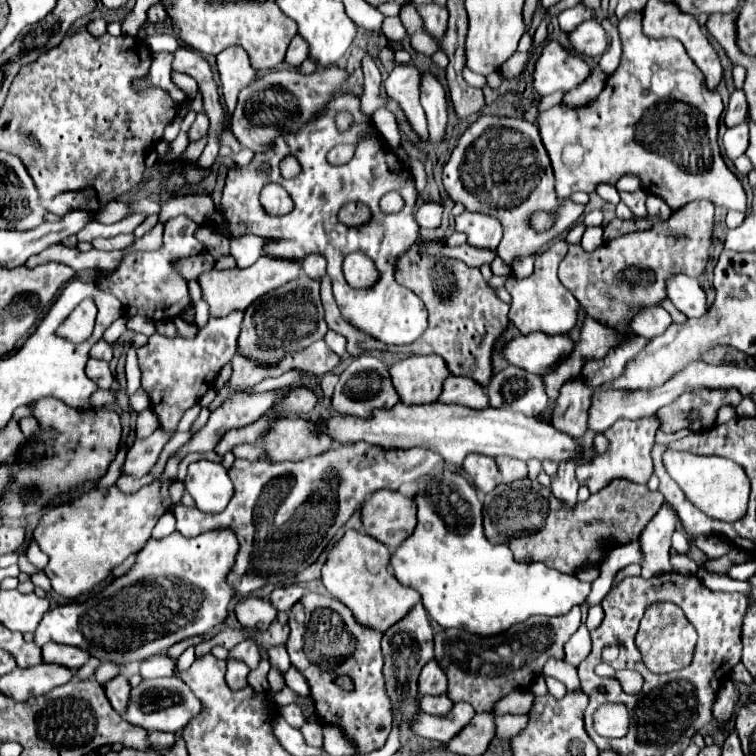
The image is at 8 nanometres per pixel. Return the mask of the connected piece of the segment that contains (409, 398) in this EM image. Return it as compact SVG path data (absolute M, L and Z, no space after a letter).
M413 355L391 367L393 385L403 403L419 405L439 399L445 379L451 375L447 363L439 355Z

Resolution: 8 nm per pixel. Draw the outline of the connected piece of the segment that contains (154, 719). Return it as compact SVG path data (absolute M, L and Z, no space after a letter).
M161 677L161 679L145 679L141 685L131 689L131 705L123 715L133 725L139 725L149 731L179 731L193 717L201 715L203 703L191 693L191 689L179 677Z

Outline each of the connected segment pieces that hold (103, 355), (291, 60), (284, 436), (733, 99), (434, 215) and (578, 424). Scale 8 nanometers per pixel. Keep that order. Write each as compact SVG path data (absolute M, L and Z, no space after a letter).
M99 339L95 345L93 345L93 349L89 351L89 355L91 357L95 357L95 359L103 359L103 361L111 361L111 345L107 345L103 339Z
M295 35L295 37L293 37L293 41L291 41L291 43L289 43L289 47L287 47L285 63L287 63L287 65L297 67L303 59L307 59L307 43L303 41L303 37Z
M277 419L271 433L263 437L269 461L301 461L321 455L333 447L333 437L319 433L317 421Z
M735 89L729 97L727 111L725 111L725 125L741 125L747 119L747 99L742 89Z
M427 201L423 203L417 213L415 213L415 221L419 223L419 227L423 229L433 229L441 223L441 213L443 213L443 205L441 203L433 203L433 201Z
M577 377L561 387L551 423L567 435L585 435L591 407L591 389Z

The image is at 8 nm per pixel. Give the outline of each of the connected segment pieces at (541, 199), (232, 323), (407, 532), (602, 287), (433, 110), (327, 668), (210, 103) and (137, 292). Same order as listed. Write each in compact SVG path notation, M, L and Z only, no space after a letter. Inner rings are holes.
M479 117L477 125L489 125L481 137L473 137L473 125L461 135L457 147L453 149L445 169L443 169L443 185L449 197L455 203L463 203L467 211L493 215L503 225L503 239L497 247L497 255L511 263L515 259L531 257L539 253L549 241L571 229L579 215L583 213L583 205L573 203L571 199L561 201L555 197L555 177L551 169L549 155L539 137L539 129L535 123L515 117ZM535 211L557 211L557 223L545 231L537 233L529 227L529 215Z
M233 311L227 317L211 317L193 339L165 337L155 333L143 347L137 349L141 389L149 395L151 409L157 415L163 431L175 431L183 413L199 403L199 399L215 385L221 367L233 359L243 313L245 311Z
M381 489L363 503L363 531L383 541L391 551L413 535L417 503L399 491Z
M693 201L673 211L673 217L663 227L627 233L591 253L583 251L581 245L571 245L567 257L559 265L559 279L589 317L611 329L631 331L629 323L639 309L659 305L667 299L667 279L677 273L697 279L705 273L705 267L711 261L709 249L713 245L713 215L715 205L711 201Z
M427 71L427 77L423 77L423 93L421 93L421 105L427 115L429 125L429 141L441 143L445 139L447 129L447 115L449 115L449 103L445 89L437 81L433 73Z
M305 593L289 611L289 627L291 635L287 641L287 653L291 657L291 665L307 679L309 683L309 697L313 697L315 705L315 719L319 725L337 727L347 739L355 743L355 749L359 753L371 753L381 749L387 743L387 737L391 733L391 703L387 701L387 693L383 689L383 655L381 655L381 633L357 623L353 613L337 599L329 595L317 595L317 593ZM339 675L347 675L353 681L351 691L339 689L335 679Z
M181 45L173 53L173 71L187 73L199 83L199 91L203 95L203 107L211 119L211 127L207 133L207 147L205 147L205 151L197 163L201 167L211 167L217 153L219 153L219 147L221 147L219 137L225 131L225 113L223 113L221 103L219 103L219 93L217 93L217 85L213 81L211 67L199 53Z
M179 215L165 223L163 233L163 245L157 251L133 251L123 257L117 269L113 271L101 271L95 269L95 285L99 291L113 293L125 307L125 313L129 317L133 315L145 315L151 321L157 319L169 319L181 315L187 307L191 307L191 297L187 289L187 281L177 271L177 261L185 257L195 257L201 253L203 243L195 237L195 231L201 225L193 219Z

